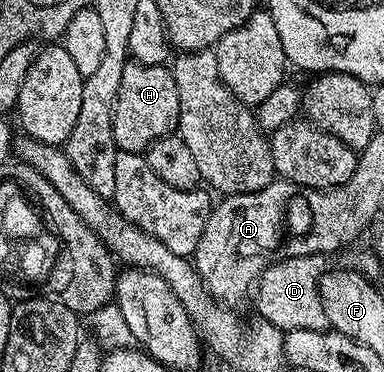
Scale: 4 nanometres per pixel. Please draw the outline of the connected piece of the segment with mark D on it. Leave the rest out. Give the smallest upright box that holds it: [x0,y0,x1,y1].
[253,256,329,332]

